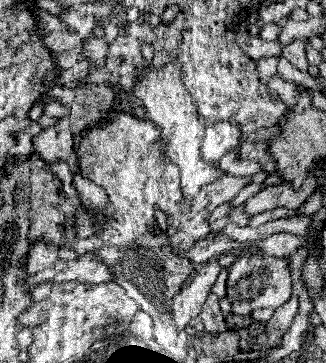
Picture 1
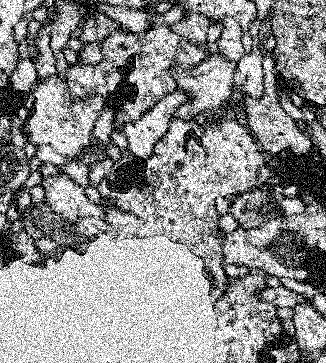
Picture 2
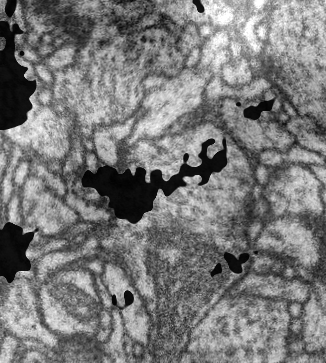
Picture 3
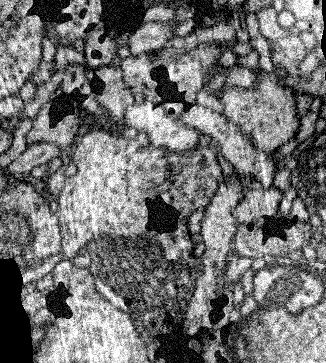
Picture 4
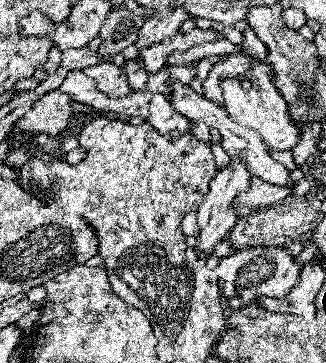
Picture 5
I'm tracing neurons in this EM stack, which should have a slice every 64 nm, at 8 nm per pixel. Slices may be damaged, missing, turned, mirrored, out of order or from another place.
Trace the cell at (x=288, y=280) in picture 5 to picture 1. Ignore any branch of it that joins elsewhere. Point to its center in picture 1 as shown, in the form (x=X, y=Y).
(x=259, y=283)

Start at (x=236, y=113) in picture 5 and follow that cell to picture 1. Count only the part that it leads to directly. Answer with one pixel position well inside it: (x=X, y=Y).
(x=310, y=133)

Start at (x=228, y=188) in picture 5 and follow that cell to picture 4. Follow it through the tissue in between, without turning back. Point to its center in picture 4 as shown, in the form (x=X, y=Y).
(x=221, y=224)

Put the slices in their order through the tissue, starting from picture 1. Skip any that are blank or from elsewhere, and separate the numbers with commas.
1, 3, 2, 4, 5

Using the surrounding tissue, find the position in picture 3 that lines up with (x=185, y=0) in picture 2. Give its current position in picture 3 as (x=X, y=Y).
(x=171, y=7)

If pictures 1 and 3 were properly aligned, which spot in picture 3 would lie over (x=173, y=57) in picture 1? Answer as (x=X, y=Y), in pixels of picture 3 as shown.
(x=153, y=69)

